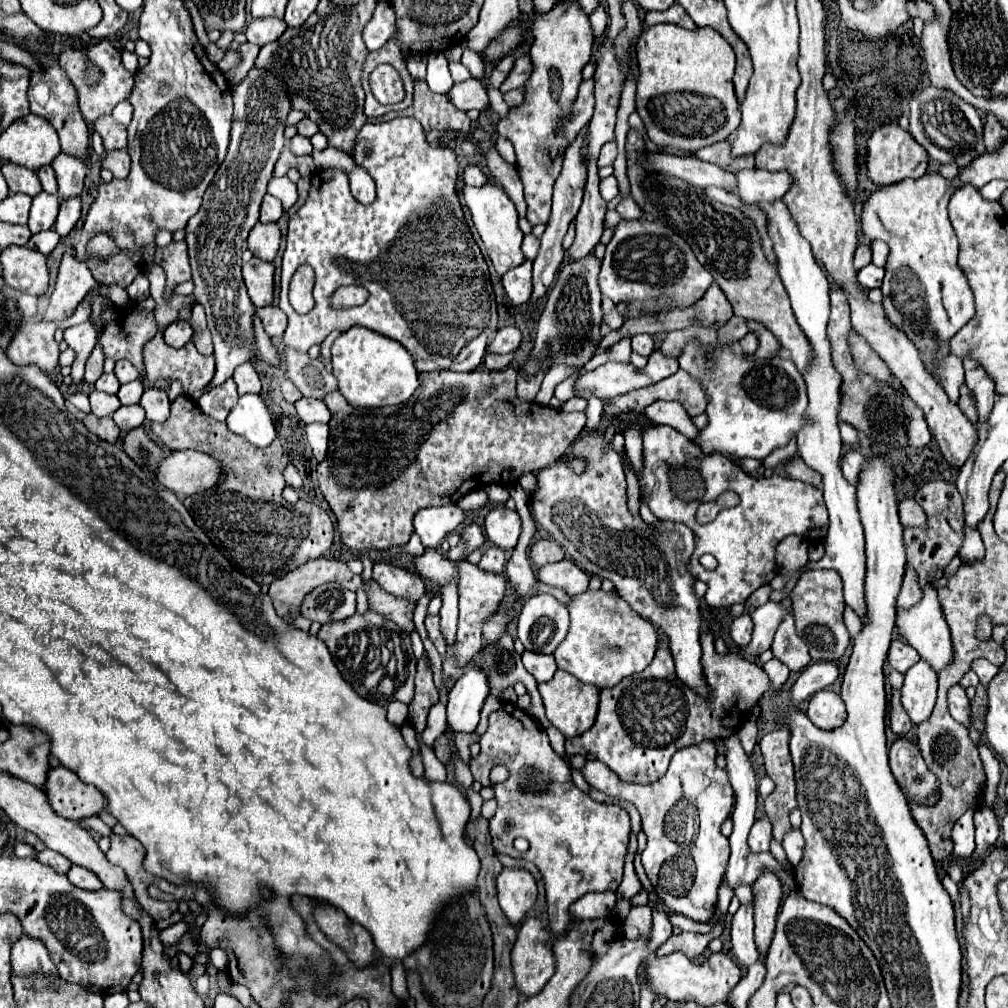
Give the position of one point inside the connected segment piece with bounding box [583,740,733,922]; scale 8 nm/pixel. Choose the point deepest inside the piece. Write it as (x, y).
(682, 813)

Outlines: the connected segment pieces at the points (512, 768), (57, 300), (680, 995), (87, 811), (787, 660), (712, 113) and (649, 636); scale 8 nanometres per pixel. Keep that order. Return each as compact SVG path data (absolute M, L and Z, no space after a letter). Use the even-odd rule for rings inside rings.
M501 702L501 708L491 712L489 716L489 728L479 740L481 752L471 758L469 768L475 780L479 780L483 786L489 786L489 770L495 764L505 764L509 770L509 778L501 784L495 784L495 800L497 800L497 812L489 820L489 830L493 836L493 848L499 854L511 856L511 858L523 858L533 862L545 882L547 892L547 910L553 932L565 932L565 928L571 922L569 906L581 898L587 892L605 892L605 890L617 890L623 876L623 862L629 846L629 814L615 804L599 804L591 800L587 794L583 794L571 780L571 766L567 760L563 760L549 744L549 738L545 730L535 722L531 714L517 708L517 704ZM517 836L523 836L529 842L527 852L517 852L513 848L513 840Z
M67 250L63 254L57 284L51 294L49 308L45 312L45 320L63 320L73 314L75 306L83 300L83 296L95 286L95 278L87 268L87 262L75 256L75 250Z
M673 952L665 958L651 956L645 960L645 974L651 982L653 992L671 998L673 1002L697 1002L701 1006L713 1006L717 1002L727 1002L729 992L737 986L741 980L741 970L739 966L723 952L709 954L703 964L695 964L689 956L683 952Z
M65 766L47 772L45 796L59 816L75 822L105 810L105 798L101 792L97 792L95 786L81 782L79 776Z
M787 614L785 620L779 624L773 644L771 644L771 652L777 660L781 660L793 672L803 670L811 662L805 642L795 632L795 624L793 624L791 614Z
M657 24L651 28L645 28L639 36L637 42L637 60L639 60L639 78L637 78L637 114L643 118L645 128L649 138L657 144L657 146L675 146L675 148L683 148L689 152L695 152L699 148L711 146L715 142L721 142L725 138L729 138L731 132L737 130L739 122L741 122L741 112L739 112L739 104L735 98L735 90L733 90L733 70L735 70L735 54L733 48L729 46L729 42L725 42L717 32L713 32L713 28L695 28L695 30L685 30L681 26L675 24Z
M603 588L585 590L583 594L573 596L567 608L571 614L571 628L553 654L561 670L603 690L617 686L631 674L643 672L653 660L657 650L657 632L653 624L639 616L617 592L605 592Z

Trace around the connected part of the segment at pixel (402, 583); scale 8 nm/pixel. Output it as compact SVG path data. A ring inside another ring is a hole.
M375 564L373 566L373 580L389 594L409 600L413 604L417 604L425 594L425 582L421 580L421 576L417 576L411 570L405 568L397 568L393 564Z

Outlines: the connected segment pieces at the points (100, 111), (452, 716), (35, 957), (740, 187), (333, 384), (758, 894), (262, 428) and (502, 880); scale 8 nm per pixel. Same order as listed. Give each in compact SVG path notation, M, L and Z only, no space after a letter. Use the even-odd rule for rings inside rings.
M99 40L95 44L65 44L59 54L59 62L79 92L79 106L87 122L95 122L97 118L111 114L111 110L121 100L125 100L125 96L129 96L133 88L133 76L123 68L121 54L109 40ZM89 66L95 66L99 70L99 80L95 84L89 84L87 80Z
M467 668L465 676L455 682L447 702L447 724L455 734L473 732L479 724L479 710L489 696L487 676L477 668Z
M23 932L21 938L11 948L11 966L15 974L23 974L23 976L31 972L57 976L55 964L51 962L45 944L37 938L31 938L27 932Z
M733 170L733 174L737 178L737 184L727 192L749 204L757 200L777 200L791 186L791 176L785 172Z
M289 346L283 348L283 370L285 376L309 398L323 398L327 392L337 388L337 380L333 374L325 370L321 360L311 360L309 354L293 350Z
M763 870L761 876L751 886L753 890L753 910L755 910L755 944L759 952L767 952L773 930L775 930L775 916L781 906L781 880L771 872Z
M243 394L237 406L227 416L227 426L233 434L247 438L251 444L265 448L275 440L271 414L259 394Z
M503 868L497 876L497 896L505 916L513 924L519 924L537 900L533 874L525 868Z

